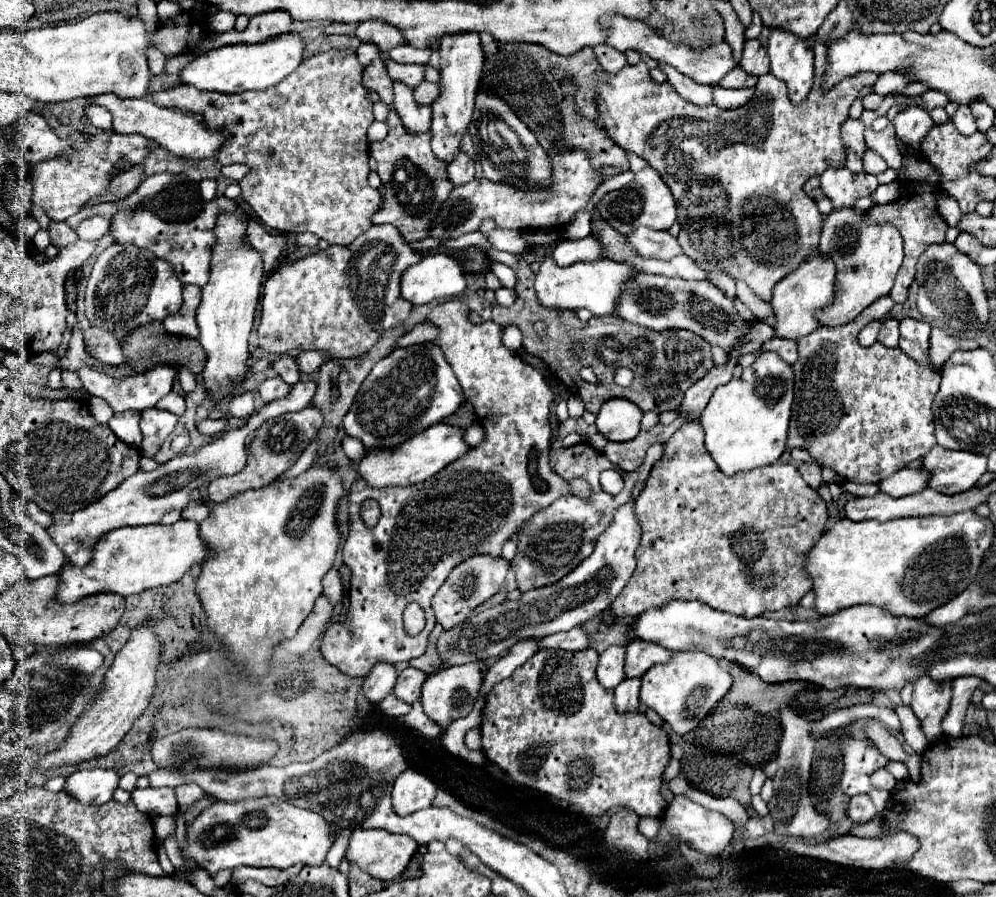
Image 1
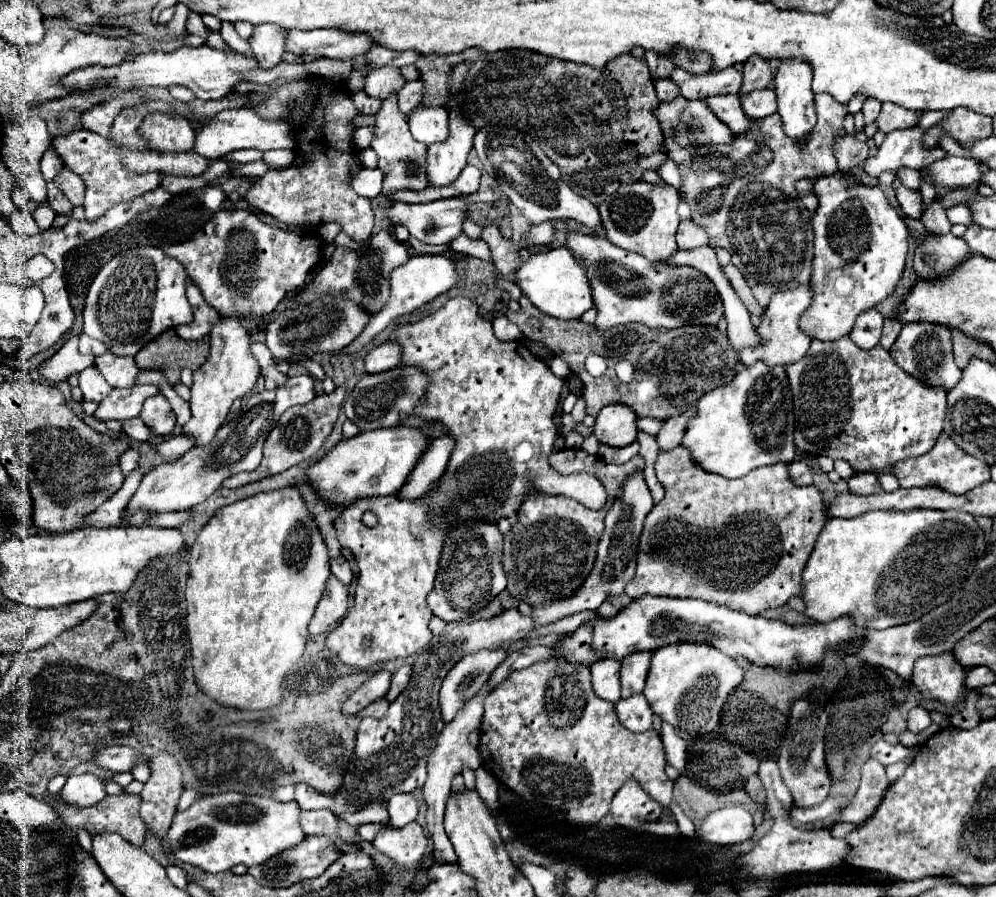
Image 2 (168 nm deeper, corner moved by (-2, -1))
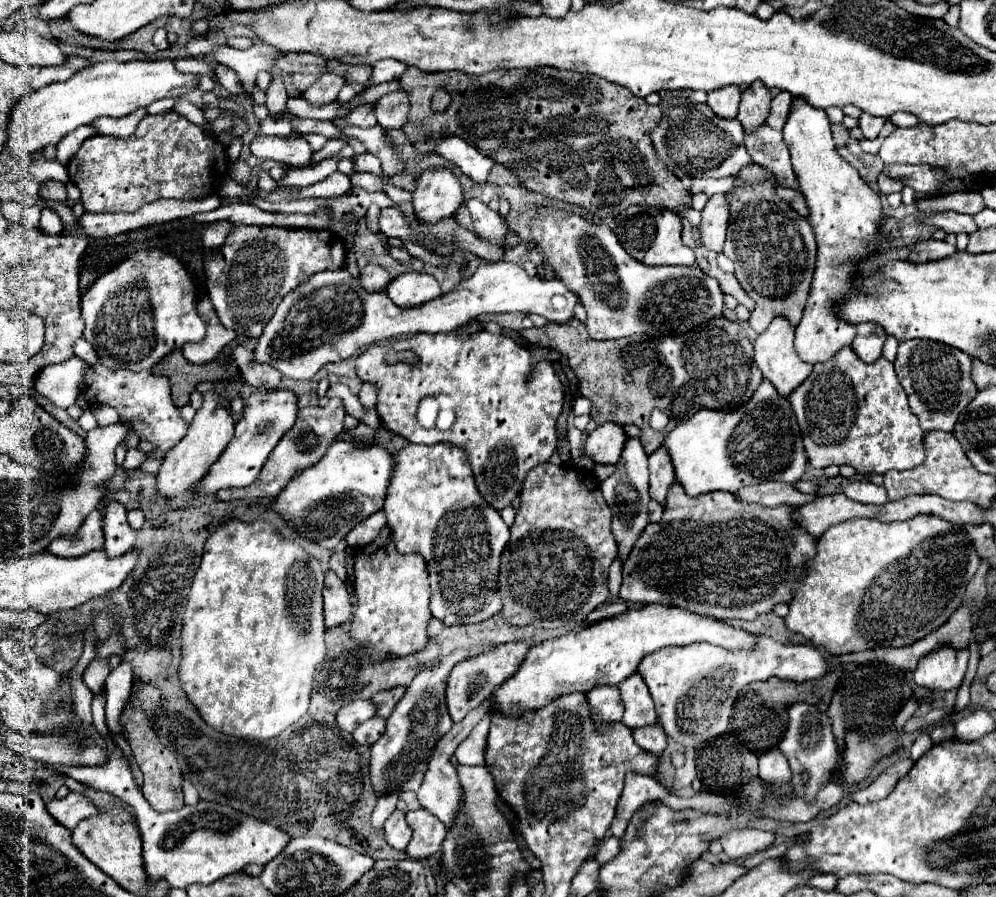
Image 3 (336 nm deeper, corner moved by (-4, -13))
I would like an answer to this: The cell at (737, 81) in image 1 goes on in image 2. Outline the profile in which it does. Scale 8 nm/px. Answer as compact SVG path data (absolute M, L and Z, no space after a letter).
M676 68L670 76L680 86L680 92L688 100L698 100L704 96L718 96L718 94L738 94L742 84L742 74L736 68L726 68L724 72L696 76L682 68Z

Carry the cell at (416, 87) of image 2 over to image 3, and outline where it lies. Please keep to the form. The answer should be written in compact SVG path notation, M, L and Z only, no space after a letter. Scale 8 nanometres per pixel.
M392 92L382 96L376 104L378 124L384 128L402 128L406 124L406 116L410 112L410 100L406 92Z

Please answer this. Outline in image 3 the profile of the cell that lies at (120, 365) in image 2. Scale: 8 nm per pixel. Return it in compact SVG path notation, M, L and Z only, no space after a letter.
M104 364L88 366L84 372L82 388L88 404L108 404L116 408L124 422L132 422L134 434L140 436L138 448L148 456L162 458L170 448L174 448L186 434L188 424L178 416L176 406L170 398L170 384L164 376L154 376L150 370L130 372L130 370L110 370Z

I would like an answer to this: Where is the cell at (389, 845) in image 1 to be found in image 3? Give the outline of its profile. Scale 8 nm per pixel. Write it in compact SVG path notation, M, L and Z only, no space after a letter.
M410 810L406 812L408 824L414 830L412 840L406 848L406 856L412 860L424 860L430 856L436 856L442 850L442 840L446 838L444 824L432 816L428 810Z

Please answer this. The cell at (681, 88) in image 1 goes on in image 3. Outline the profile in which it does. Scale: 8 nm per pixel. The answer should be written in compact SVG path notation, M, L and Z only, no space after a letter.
M762 126L758 128L758 132L744 130L744 140L752 160L774 172L774 176L778 176L778 184L798 188L798 180L792 170L790 152L782 138L782 132L772 130L770 126Z

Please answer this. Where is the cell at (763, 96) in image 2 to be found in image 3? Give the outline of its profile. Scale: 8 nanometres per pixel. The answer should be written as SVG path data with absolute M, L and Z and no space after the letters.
M780 92L776 98L772 98L772 104L770 104L770 116L766 118L766 124L770 128L778 128L782 130L786 118L788 118L788 110L790 110L790 92Z

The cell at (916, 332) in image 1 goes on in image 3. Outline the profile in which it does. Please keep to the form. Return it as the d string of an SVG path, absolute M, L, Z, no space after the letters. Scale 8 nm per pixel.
M910 340L902 342L896 356L896 374L900 384L908 394L908 404L912 412L920 418L920 426L928 430L952 432L958 414L976 396L978 388L970 378L972 358L952 346L934 340Z

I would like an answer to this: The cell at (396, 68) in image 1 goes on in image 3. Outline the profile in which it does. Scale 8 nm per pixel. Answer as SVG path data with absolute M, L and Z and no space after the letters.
M360 104L360 106L356 106L346 118L334 118L334 124L336 124L336 126L352 124L352 126L360 126L360 128L376 126L378 120L376 120L376 116L374 116L374 104Z

